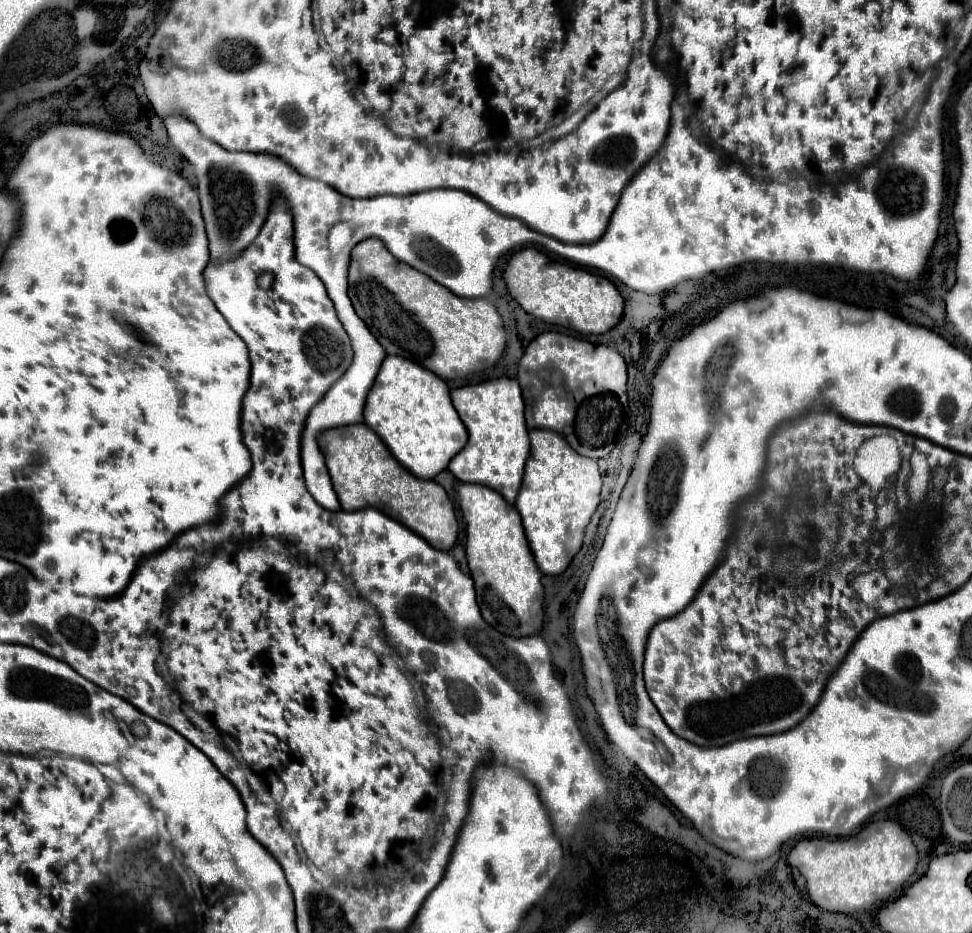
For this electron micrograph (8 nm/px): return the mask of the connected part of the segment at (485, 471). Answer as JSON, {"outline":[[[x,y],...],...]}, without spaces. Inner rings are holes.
{"outline":[[[495,378],[481,384],[471,384],[455,388],[451,392],[453,406],[463,420],[469,442],[467,446],[449,462],[449,470],[461,482],[475,482],[497,490],[507,502],[515,502],[523,466],[529,456],[529,436],[525,426],[525,403],[521,398],[521,386],[513,378]]]}

